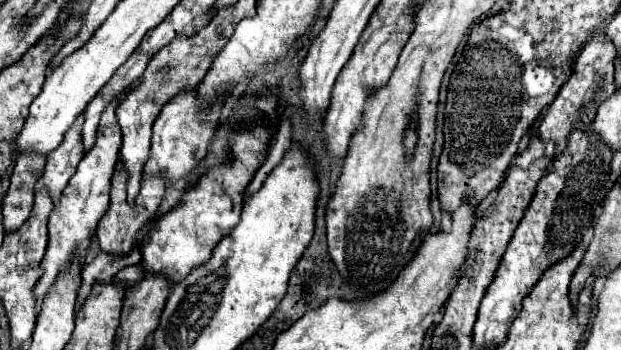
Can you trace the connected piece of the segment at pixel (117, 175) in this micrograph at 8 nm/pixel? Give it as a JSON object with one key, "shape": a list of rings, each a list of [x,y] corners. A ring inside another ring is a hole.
{"shape":[[[118,158],[118,164],[116,164],[116,172],[112,176],[112,190],[110,190],[110,206],[104,214],[104,218],[100,218],[98,222],[98,240],[100,240],[100,248],[108,254],[128,254],[132,250],[132,244],[134,244],[134,236],[138,234],[138,230],[156,214],[158,206],[160,206],[160,200],[164,196],[164,190],[166,190],[166,184],[162,180],[160,174],[146,174],[146,178],[142,178],[142,188],[134,200],[134,206],[128,204],[126,200],[126,180],[128,180],[128,174],[126,170],[122,168],[122,158]]]}

